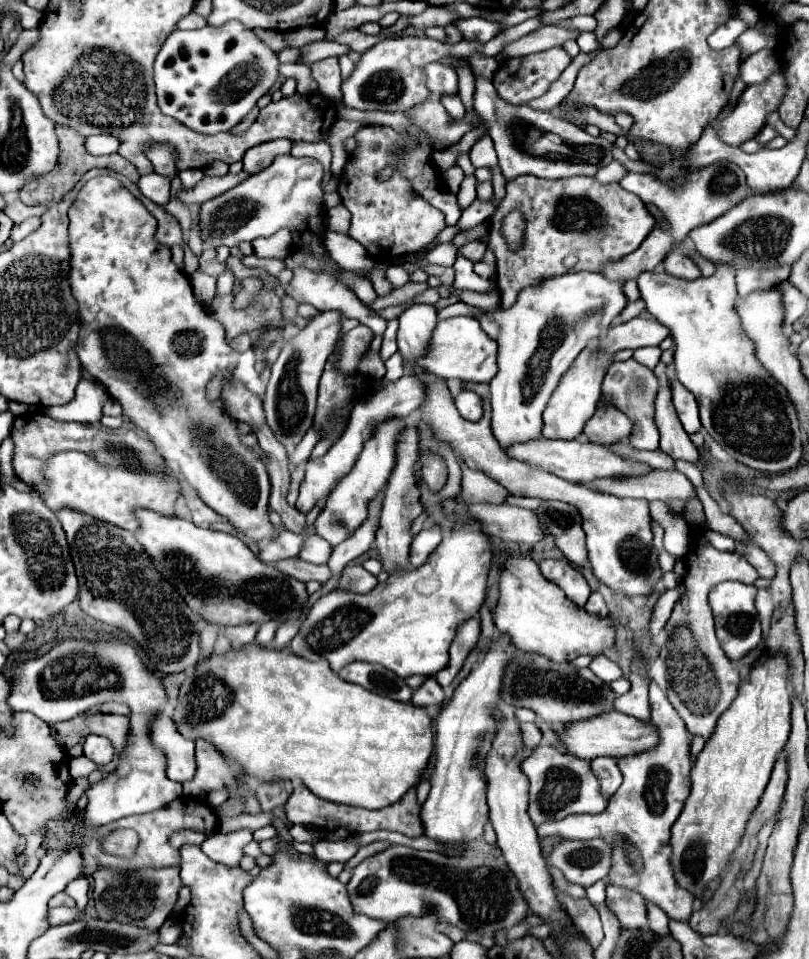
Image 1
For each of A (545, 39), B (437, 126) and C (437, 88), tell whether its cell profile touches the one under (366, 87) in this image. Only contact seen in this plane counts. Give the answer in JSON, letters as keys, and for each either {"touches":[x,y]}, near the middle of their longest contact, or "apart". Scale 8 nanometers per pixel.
{"A":{"touches":[519,37]},"B":{"touches":[418,105]},"C":{"touches":[425,75]}}

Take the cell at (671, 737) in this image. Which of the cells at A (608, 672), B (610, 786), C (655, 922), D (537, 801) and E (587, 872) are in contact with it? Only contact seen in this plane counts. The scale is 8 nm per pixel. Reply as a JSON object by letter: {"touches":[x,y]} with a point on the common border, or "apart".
{"A":"apart","B":{"touches":[621,778]},"C":{"touches":[661,908]},"D":{"touches":[575,813]},"E":{"touches":[590,838]}}

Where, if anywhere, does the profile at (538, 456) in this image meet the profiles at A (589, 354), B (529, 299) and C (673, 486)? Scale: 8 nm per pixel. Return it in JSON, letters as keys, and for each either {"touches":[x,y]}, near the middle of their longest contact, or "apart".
{"A":{"touches":[558,438]},"B":{"touches":[522,441]},"C":{"touches":[619,476]}}

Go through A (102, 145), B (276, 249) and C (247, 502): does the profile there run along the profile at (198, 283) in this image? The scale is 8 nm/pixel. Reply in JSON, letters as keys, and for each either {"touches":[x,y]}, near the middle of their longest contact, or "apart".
{"A":"apart","B":"apart","C":{"touches":[194,293]}}

